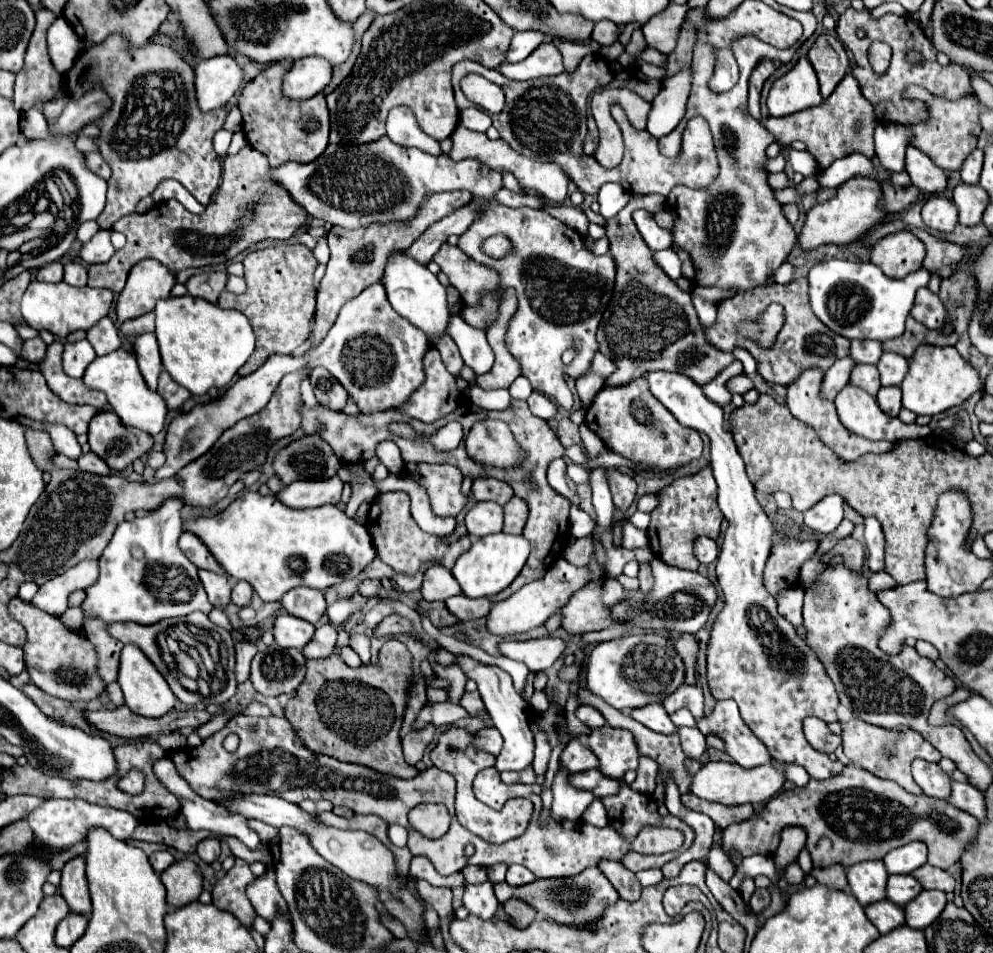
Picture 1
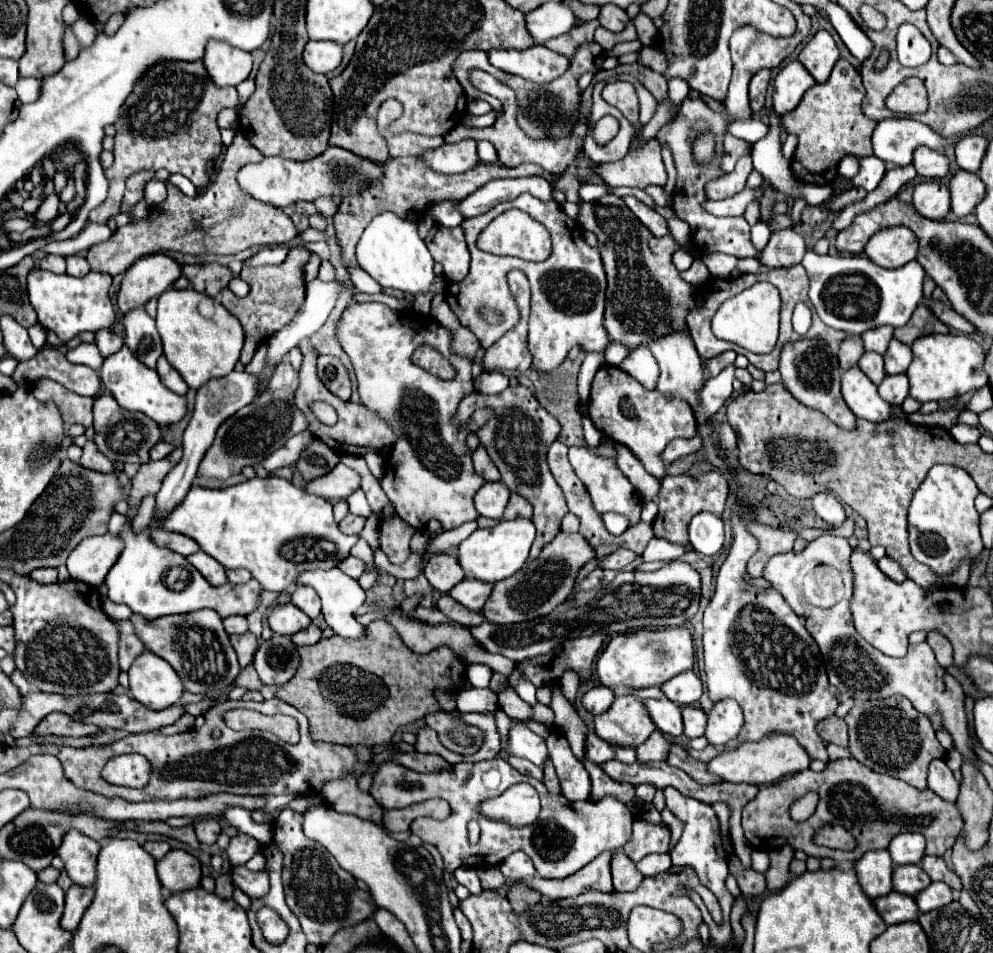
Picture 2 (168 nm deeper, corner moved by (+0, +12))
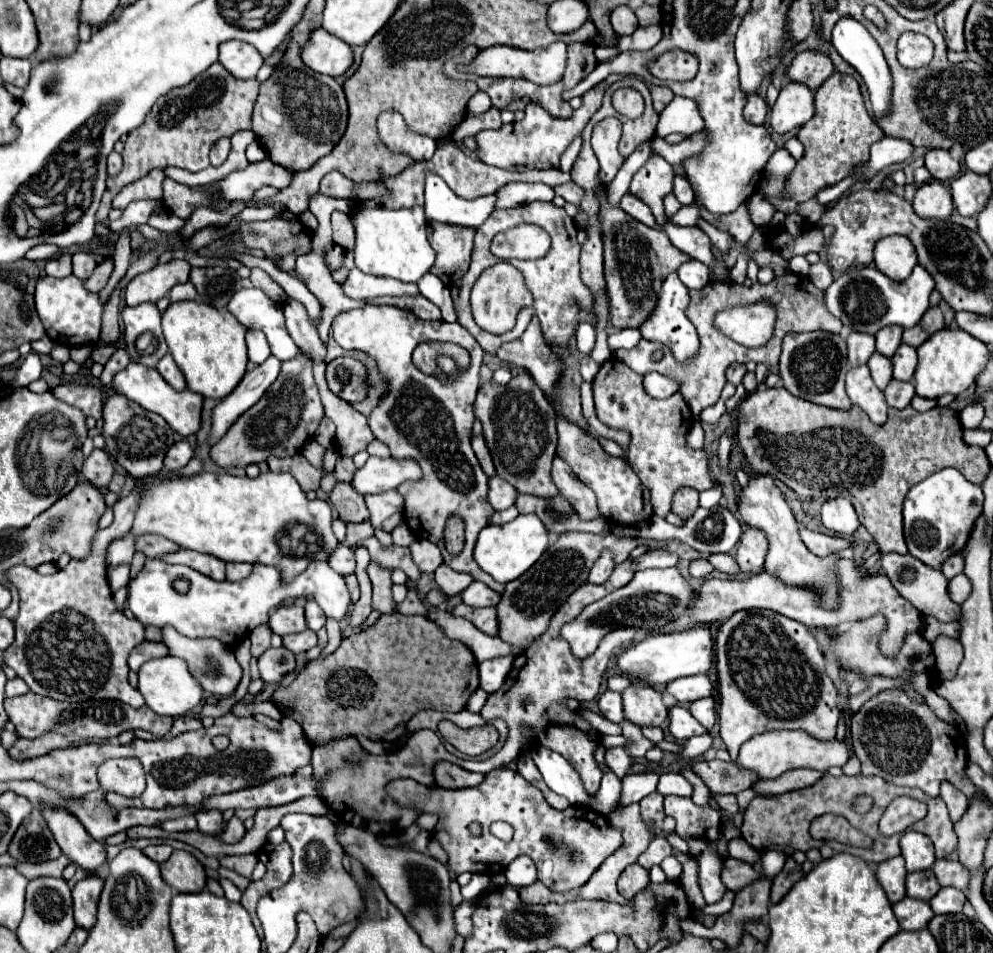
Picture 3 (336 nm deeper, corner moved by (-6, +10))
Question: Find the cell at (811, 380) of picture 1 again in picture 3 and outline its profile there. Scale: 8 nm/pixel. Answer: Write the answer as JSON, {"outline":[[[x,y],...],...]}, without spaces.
{"outline":[[[828,331],[814,333],[790,333],[784,337],[782,355],[778,363],[778,371],[784,383],[794,397],[804,401],[812,401],[818,405],[834,407],[834,409],[850,409],[852,403],[844,391],[844,375],[846,375],[846,341]]]}

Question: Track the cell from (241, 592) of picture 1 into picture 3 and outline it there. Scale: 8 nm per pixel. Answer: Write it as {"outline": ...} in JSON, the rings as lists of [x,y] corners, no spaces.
{"outline":[[[226,563],[226,579],[228,581],[240,581],[248,577],[252,571],[250,563]]]}

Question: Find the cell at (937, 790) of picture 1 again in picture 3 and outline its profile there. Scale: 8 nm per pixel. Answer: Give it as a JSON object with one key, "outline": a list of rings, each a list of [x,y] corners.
{"outline":[[[942,783],[940,787],[940,797],[944,799],[946,807],[948,807],[948,813],[950,813],[950,819],[956,823],[968,809],[968,799],[966,795],[962,795],[962,791],[958,791],[954,785],[950,783]]]}

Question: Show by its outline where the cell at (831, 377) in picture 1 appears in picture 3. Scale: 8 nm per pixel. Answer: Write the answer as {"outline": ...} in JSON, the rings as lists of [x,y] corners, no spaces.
{"outline":[[[852,331],[846,343],[848,343],[848,361],[852,367],[864,365],[876,351],[876,339],[872,335],[862,335],[858,331]]]}

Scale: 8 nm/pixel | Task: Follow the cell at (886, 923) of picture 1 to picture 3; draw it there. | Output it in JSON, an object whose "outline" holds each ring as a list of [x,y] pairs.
{"outline":[[[904,897],[902,901],[892,905],[894,915],[898,917],[898,923],[904,931],[920,931],[926,929],[930,919],[934,917],[934,911],[926,901]]]}

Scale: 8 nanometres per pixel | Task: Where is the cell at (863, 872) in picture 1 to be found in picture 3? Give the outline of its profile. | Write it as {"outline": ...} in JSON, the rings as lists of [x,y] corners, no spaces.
{"outline":[[[894,857],[886,863],[880,863],[876,869],[876,877],[878,883],[882,885],[882,889],[886,891],[890,903],[898,903],[906,897],[906,867],[904,867],[904,859],[902,857]]]}

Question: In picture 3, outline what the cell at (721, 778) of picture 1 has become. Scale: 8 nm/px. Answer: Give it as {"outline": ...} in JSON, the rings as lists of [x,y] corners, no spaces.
{"outline":[[[770,731],[762,735],[754,735],[740,747],[738,755],[738,765],[752,769],[760,775],[760,779],[774,779],[780,777],[782,773],[798,767],[808,767],[808,769],[818,769],[818,771],[828,771],[828,767],[838,765],[842,767],[850,759],[848,743],[846,741],[820,741],[812,737],[806,731]]]}

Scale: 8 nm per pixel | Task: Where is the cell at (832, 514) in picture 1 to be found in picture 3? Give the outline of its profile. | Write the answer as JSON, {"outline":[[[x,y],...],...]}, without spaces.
{"outline":[[[836,497],[822,505],[822,525],[834,533],[850,537],[860,527],[860,521],[852,503],[848,499]]]}

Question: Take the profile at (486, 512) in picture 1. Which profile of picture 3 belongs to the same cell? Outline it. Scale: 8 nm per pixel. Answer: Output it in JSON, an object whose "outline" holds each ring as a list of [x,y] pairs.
{"outline":[[[494,475],[494,477],[490,477],[488,485],[490,485],[488,503],[490,503],[496,511],[502,511],[502,509],[508,509],[510,505],[514,505],[518,493],[516,493],[516,489],[514,489],[508,481],[504,481],[502,477]]]}

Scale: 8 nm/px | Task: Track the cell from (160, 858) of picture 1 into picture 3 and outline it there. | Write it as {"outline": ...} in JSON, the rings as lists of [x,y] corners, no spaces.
{"outline":[[[148,845],[148,847],[142,849],[142,853],[144,853],[146,857],[150,857],[152,861],[156,861],[156,863],[164,863],[164,861],[170,857],[172,847],[170,847],[170,845],[158,845],[158,847]]]}

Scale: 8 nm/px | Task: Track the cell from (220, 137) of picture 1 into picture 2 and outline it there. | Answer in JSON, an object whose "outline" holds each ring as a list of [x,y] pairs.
{"outline":[[[250,77],[250,79],[246,79],[246,81],[242,81],[238,87],[238,97],[240,97],[240,105],[236,107],[236,113],[240,113],[240,109],[242,109],[242,105],[248,101],[250,95],[252,95],[252,91],[254,91],[254,79]]]}

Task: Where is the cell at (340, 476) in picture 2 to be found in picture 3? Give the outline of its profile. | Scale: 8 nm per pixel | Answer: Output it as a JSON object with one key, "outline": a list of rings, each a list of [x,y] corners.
{"outline":[[[370,457],[366,465],[354,473],[352,487],[360,495],[368,495],[396,489],[398,485],[416,479],[422,479],[422,469],[418,467],[418,463],[414,463],[414,459]]]}

